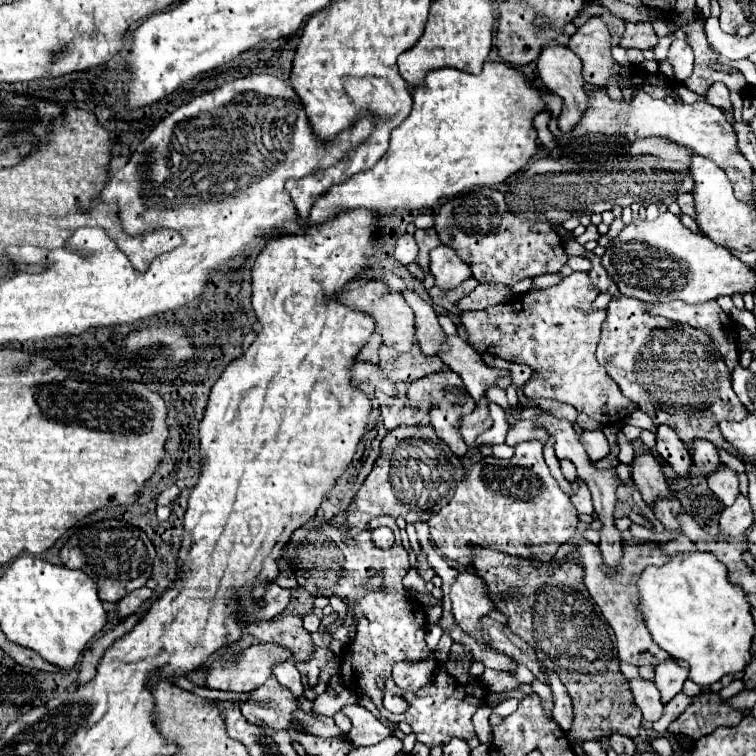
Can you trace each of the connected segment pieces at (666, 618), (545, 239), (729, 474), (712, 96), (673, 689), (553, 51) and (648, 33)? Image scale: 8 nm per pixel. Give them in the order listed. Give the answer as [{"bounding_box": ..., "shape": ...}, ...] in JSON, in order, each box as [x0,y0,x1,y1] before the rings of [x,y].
[{"bounding_box":[639,552,755,686],"shape":[[[707,552],[677,554],[669,564],[647,568],[639,582],[641,612],[653,640],[673,658],[689,662],[689,678],[711,686],[725,674],[737,674],[751,662],[755,622],[741,586],[731,584],[725,564]]]},{"bounding_box":[435,188,569,286],"shape":[[[477,188],[447,200],[435,216],[435,230],[441,242],[455,248],[459,258],[471,266],[477,282],[501,282],[511,286],[523,278],[559,272],[569,260],[555,232],[555,222],[519,220],[509,212],[505,196],[495,188]]]},{"bounding_box":[707,466,739,506],"shape":[[[723,466],[723,468],[719,468],[719,472],[713,472],[711,476],[707,476],[707,480],[709,480],[709,488],[715,492],[715,496],[725,506],[731,506],[737,500],[739,480],[737,480],[737,474],[733,470]]]},{"bounding_box":[705,82,733,112],"shape":[[[715,82],[715,84],[707,90],[705,100],[707,100],[709,104],[721,108],[721,110],[733,112],[733,106],[731,106],[731,100],[729,100],[729,90],[727,90],[727,86],[721,84],[721,82]]]},{"bounding_box":[655,660,687,704],"shape":[[[675,660],[659,664],[659,668],[655,668],[655,684],[661,692],[661,702],[667,704],[673,696],[677,696],[683,690],[685,680],[687,680],[687,670],[677,666]]]},{"bounding_box":[537,46,589,132],"shape":[[[565,46],[543,48],[543,52],[541,52],[539,60],[537,60],[537,72],[539,72],[539,78],[541,78],[543,86],[563,100],[563,112],[559,116],[559,130],[561,132],[571,132],[581,122],[583,114],[589,108],[587,84],[583,80],[583,66],[581,66],[579,56],[575,56],[575,52],[571,52]]]},{"bounding_box":[621,22,657,50],"shape":[[[627,22],[625,36],[621,38],[621,46],[637,48],[637,50],[653,50],[657,44],[657,34],[649,22]]]}]

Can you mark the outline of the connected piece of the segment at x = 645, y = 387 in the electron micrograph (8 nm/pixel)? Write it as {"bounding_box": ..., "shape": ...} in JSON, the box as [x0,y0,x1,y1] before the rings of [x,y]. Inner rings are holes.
{"bounding_box":[587,252,747,458],"shape":[[[589,252],[587,258],[593,262],[589,272],[593,284],[601,288],[601,292],[615,292],[607,308],[597,356],[603,364],[607,364],[609,374],[619,384],[623,396],[649,414],[655,426],[671,426],[687,448],[691,448],[695,440],[709,440],[717,448],[741,458],[737,448],[723,438],[719,422],[739,422],[747,416],[747,410],[731,388],[731,376],[723,356],[719,356],[715,346],[709,346],[711,338],[689,324],[665,320],[663,316],[651,316],[649,302],[623,296],[619,292],[617,284],[607,276],[607,270],[603,270],[599,256]]]}

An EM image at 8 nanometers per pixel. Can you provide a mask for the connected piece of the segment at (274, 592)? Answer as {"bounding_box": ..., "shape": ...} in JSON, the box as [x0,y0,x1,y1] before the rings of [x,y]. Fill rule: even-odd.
{"bounding_box":[255,584,291,622],"shape":[[[271,584],[271,586],[267,586],[267,592],[265,592],[265,604],[257,604],[255,618],[261,622],[271,620],[277,614],[281,614],[289,602],[291,602],[291,590],[285,590],[277,584]]]}

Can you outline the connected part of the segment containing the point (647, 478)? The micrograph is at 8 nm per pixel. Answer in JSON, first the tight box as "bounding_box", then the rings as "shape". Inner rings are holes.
{"bounding_box":[631,452,671,508],"shape":[[[649,452],[639,454],[635,458],[635,462],[631,464],[631,476],[633,476],[633,482],[635,482],[637,490],[641,492],[643,502],[649,508],[653,508],[653,504],[659,498],[669,498],[671,496],[671,490],[669,490],[665,478],[663,478],[661,466]]]}

